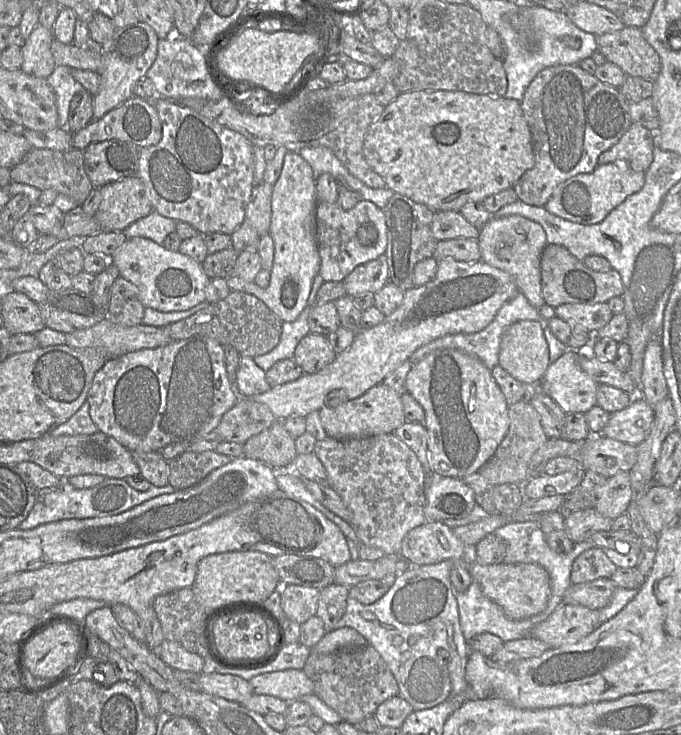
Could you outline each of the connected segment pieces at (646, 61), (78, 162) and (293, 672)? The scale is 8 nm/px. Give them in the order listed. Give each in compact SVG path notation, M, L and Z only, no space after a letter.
M627 27L616 32L596 36L597 48L608 62L617 65L627 76L641 77L655 81L661 71L661 59L656 50L648 43L641 28Z
M71 148L67 151L32 149L11 169L12 182L33 186L40 191L53 189L82 205L93 189L84 167L83 151Z
M286 669L259 674L249 680L253 694L270 695L286 702L313 694L313 682L303 669Z

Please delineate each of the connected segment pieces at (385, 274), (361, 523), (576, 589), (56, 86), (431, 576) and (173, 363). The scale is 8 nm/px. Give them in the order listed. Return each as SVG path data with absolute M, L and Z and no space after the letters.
M385 254L378 259L357 266L344 280L346 295L379 292L389 283L389 268Z
M394 433L346 439L326 437L316 442L313 452L327 472L328 485L351 511L350 525L360 544L378 548L386 555L399 555L408 532L426 522L424 508L428 473L416 454Z
M610 578L571 584L563 596L563 603L578 604L599 610L609 603L617 588L615 582Z
M56 66L46 81L55 94L58 126L65 128L70 103L73 97L77 93L84 91L85 88L73 78L71 68L67 66Z
M443 560L435 564L410 566L400 572L388 592L372 604L364 605L348 596L346 611L333 628L333 630L343 627L353 628L365 637L367 644L377 650L394 675L399 687L398 695L409 702L414 711L432 708L450 697L452 693L448 670L450 649L455 649L464 662L468 661L470 650L461 630L456 593L450 580L454 564L452 560Z
M195 335L186 339L172 340L164 346L145 348L108 359L95 373L86 401L89 404L89 415L97 426L98 431L114 438L130 451L160 451L172 443L190 445L212 432L220 423L223 415L237 404L238 397L227 375L224 347L210 337Z

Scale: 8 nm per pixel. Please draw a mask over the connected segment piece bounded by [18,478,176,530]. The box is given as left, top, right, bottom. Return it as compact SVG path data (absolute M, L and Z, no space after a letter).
M106 478L100 484L86 489L76 489L64 482L60 488L39 491L38 501L28 516L20 523L18 529L29 530L43 524L66 519L113 516L125 512L151 498L175 491L176 489L169 484L163 487L151 485L146 491L138 491L132 488L125 479L119 478Z

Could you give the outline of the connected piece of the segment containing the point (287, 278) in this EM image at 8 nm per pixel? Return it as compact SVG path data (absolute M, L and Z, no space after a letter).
M288 152L281 174L273 185L270 234L274 241L274 258L269 285L261 288L238 276L230 276L227 285L232 291L256 296L282 321L293 322L308 306L313 279L320 269L315 234L315 213L318 204L316 179L312 167L298 152Z

